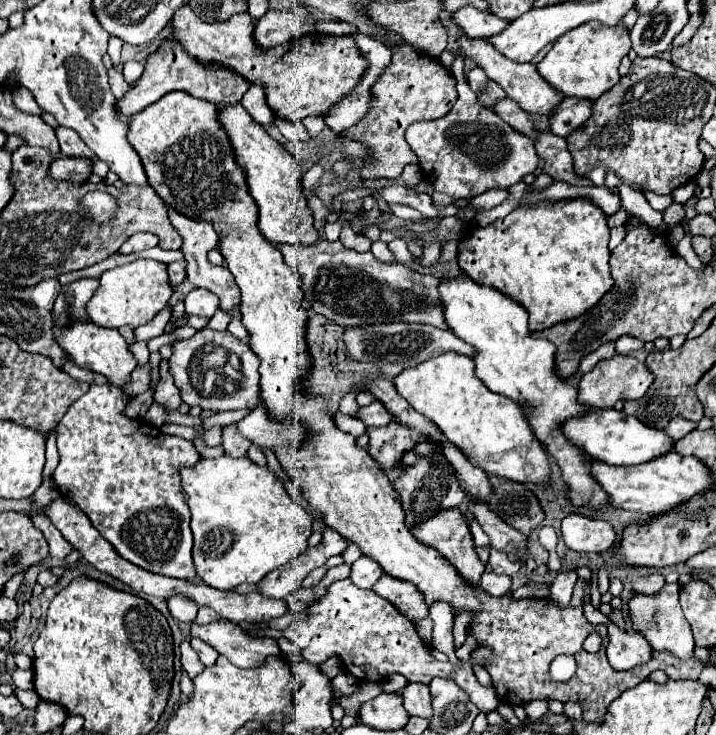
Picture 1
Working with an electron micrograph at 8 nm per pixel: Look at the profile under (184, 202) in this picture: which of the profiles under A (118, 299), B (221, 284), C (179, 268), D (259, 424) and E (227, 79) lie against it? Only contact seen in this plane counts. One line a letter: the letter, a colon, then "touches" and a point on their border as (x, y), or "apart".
A: apart
B: touches (198, 219)
C: apart
D: touches (287, 421)
E: touches (170, 92)

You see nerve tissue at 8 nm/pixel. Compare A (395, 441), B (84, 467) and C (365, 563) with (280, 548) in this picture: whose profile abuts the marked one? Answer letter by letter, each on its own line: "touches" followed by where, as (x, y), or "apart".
A: apart
B: touches (181, 483)
C: apart

